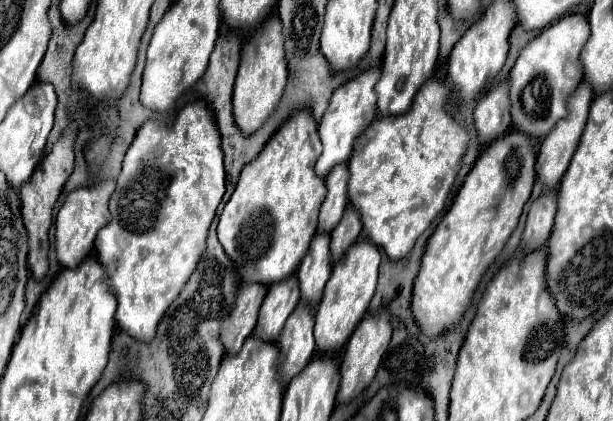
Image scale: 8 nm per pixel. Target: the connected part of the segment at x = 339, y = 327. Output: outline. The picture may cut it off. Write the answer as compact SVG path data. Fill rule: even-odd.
M355 242L347 250L345 258L341 258L341 262L333 266L333 274L325 286L325 294L315 312L315 342L319 352L339 352L347 344L349 336L365 316L369 302L373 298L379 262L381 262L381 254L375 244Z

